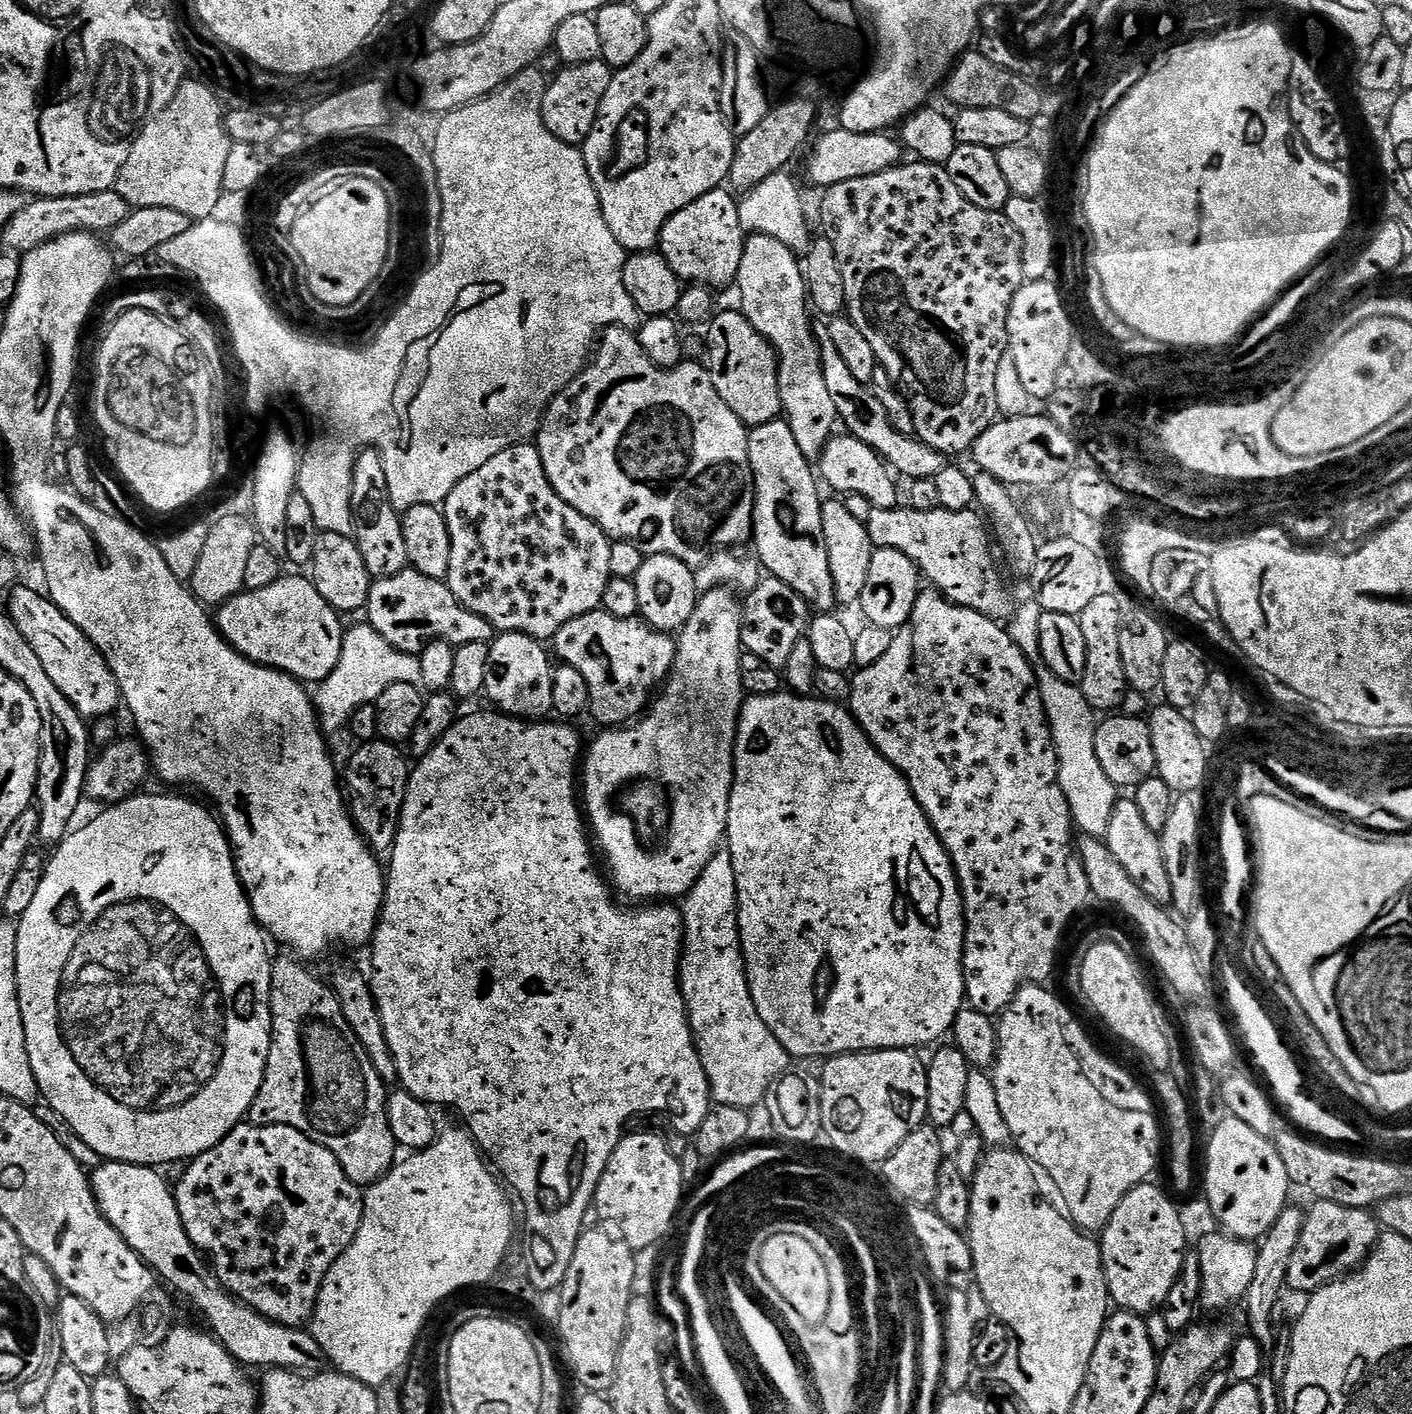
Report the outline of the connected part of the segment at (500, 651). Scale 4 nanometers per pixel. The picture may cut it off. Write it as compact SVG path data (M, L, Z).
M501 632L488 644L490 658L486 666L483 695L493 700L495 707L505 716L540 722L552 712L554 686L553 657L541 641L521 632Z

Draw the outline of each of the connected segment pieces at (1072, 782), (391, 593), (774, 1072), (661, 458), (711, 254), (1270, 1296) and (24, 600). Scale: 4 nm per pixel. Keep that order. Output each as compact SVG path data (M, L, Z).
M1028 598L1025 604L1021 603L1017 607L1006 627L1010 638L1018 642L1018 650L1022 650L1022 654L1032 661L1032 668L1040 680L1042 702L1060 763L1060 785L1066 794L1066 802L1070 802L1072 823L1087 836L1104 838L1110 830L1110 814L1114 814L1118 789L1114 782L1110 782L1110 778L1106 778L1106 770L1102 770L1102 762L1098 762L1098 754L1094 750L1098 723L1094 709L1086 702L1077 685L1058 678L1040 659L1040 623L1043 613L1040 603L1035 598Z
M411 566L390 578L373 579L367 609L367 623L378 630L378 634L382 634L390 646L403 652L419 654L427 644L435 640L445 640L453 646L470 642L488 644L494 636L492 624L486 622L486 618L462 607L445 581L426 578L426 574Z
M721 850L714 854L714 858L710 858L710 862L706 862L706 870L702 870L702 874L698 878L698 882L694 882L694 886L688 891L688 895L683 897L682 911L684 914L684 951L680 954L680 989L684 995L684 1005L688 1011L688 1025L692 1028L692 1037L696 1043L696 1049L700 1055L702 1066L706 1070L706 1078L708 1085L712 1088L712 1098L716 1104L725 1104L726 1106L734 1106L749 1110L755 1104L761 1103L767 1096L770 1086L776 1079L789 1071L790 1057L788 1051L782 1046L782 1042L778 1042L778 1038L774 1038L774 1034L766 1026L766 1022L762 1022L762 1014L758 1014L758 1006L754 1006L754 998L750 994L750 986L748 985L748 971L744 969L744 951L740 945L740 927L738 926L738 886L734 878L734 862L732 855L727 850Z
M614 327L604 329L587 368L578 373L549 402L534 443L540 452L546 478L550 478L554 490L566 503L574 506L578 514L590 518L590 522L597 524L613 541L631 540L648 556L673 556L695 570L715 552L731 549L739 540L753 539L752 515L756 509L756 483L750 466L748 434L749 429L738 418L738 414L734 414L734 410L722 402L718 390L714 390L712 376L703 363L685 362L673 368L660 368L648 357L646 350L642 350L640 337L633 329Z
M724 186L710 190L710 194L702 194L702 198L690 202L690 206L678 210L662 226L658 251L682 282L702 284L713 290L737 283L746 233L739 218L737 197L731 194Z
M1289 1206L1278 1214L1278 1222L1270 1226L1270 1230L1259 1241L1254 1262L1254 1279L1250 1282L1250 1290L1244 1295L1242 1308L1248 1311L1247 1331L1260 1343L1264 1354L1275 1352L1278 1343L1276 1328L1272 1319L1276 1316L1276 1303L1280 1295L1286 1292L1288 1275L1290 1274L1290 1258L1294 1258L1294 1250L1300 1244L1300 1235L1306 1217L1305 1209Z
M18 582L13 585L6 601L6 611L26 642L33 647L34 654L41 659L51 682L86 720L98 720L113 715L112 712L121 705L122 697L117 680L104 656L86 638L81 628L75 626L53 603L51 597L22 584Z

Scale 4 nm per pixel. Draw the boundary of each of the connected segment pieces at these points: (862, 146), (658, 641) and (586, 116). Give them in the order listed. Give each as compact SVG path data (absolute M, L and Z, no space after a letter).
M835 130L822 137L808 160L808 176L827 190L838 182L850 182L850 178L866 178L870 174L882 174L882 170L895 168L905 159L906 149L899 139L888 132L845 132Z
M603 610L582 614L566 622L554 637L555 644L555 655L560 655L563 663L574 666L574 670L579 670L582 678L586 678L586 686L590 686L590 716L604 724L600 726L624 726L635 721L649 707L654 693L667 680L676 661L677 641L669 633L657 632L643 619L614 618Z
M591 60L585 64L574 64L561 67L561 72L544 90L544 101L539 115L550 134L554 134L567 144L583 145L584 139L594 130L598 110L602 106L602 98L606 98L606 90L610 90L614 72L603 60Z

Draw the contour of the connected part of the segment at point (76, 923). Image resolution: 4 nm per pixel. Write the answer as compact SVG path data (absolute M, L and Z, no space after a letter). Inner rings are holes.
M133 795L129 799L120 801L119 804L105 807L101 816L94 817L85 828L78 829L79 827L77 827L75 831L65 836L53 851L57 852L53 854L52 860L50 856L47 861L44 876L40 879L40 885L38 886L38 894L34 894L34 902L30 902L30 910L26 910L26 914L19 917L16 925L16 933L18 934L16 989L18 990L18 1002L22 1010L22 1026L26 1034L26 1054L30 1058L30 1070L38 1082L40 1095L46 1101L47 1107L57 1112L61 1120L66 1121L80 1135L82 1142L88 1143L89 1146L94 1146L94 1150L98 1150L98 1154L105 1161L161 1166L160 1164L172 1164L175 1160L187 1162L193 1156L200 1156L206 1150L210 1150L215 1144L222 1142L222 1138L226 1138L226 1134L241 1123L252 1109L254 1098L264 1081L264 1071L270 1054L270 1042L272 1041L270 990L272 989L273 957L268 956L269 941L266 939L266 933L254 918L252 907L248 901L248 894L244 891L244 883L241 882L240 876L236 872L236 857L232 854L232 844L228 841L228 834L224 830L224 825L211 811L208 813L202 805L195 804L192 800L183 800L180 796L140 795Z

